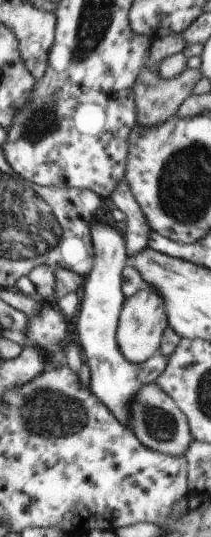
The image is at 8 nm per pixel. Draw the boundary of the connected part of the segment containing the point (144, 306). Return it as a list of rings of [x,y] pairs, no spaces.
[[[144,284],[141,291],[137,291],[133,297],[126,298],[120,313],[116,338],[121,355],[129,363],[135,365],[145,363],[159,351],[160,341],[167,326],[165,303],[163,303],[161,295],[151,285]]]

